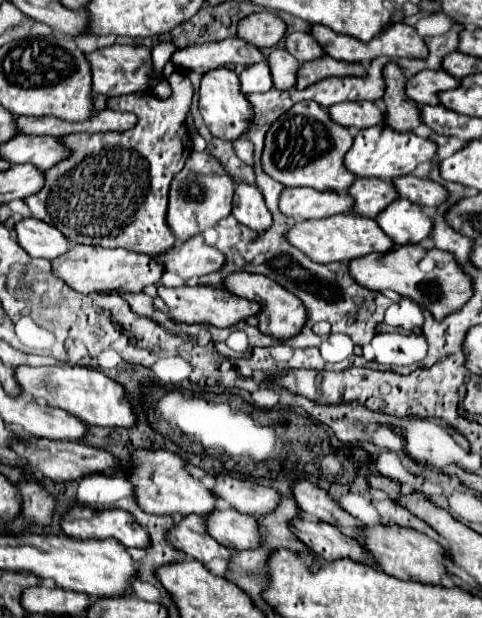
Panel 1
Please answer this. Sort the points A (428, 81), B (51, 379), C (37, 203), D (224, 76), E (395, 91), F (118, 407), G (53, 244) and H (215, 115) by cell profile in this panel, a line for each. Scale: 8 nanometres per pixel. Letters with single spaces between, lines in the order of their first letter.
A
B F
C
D H
E
G

